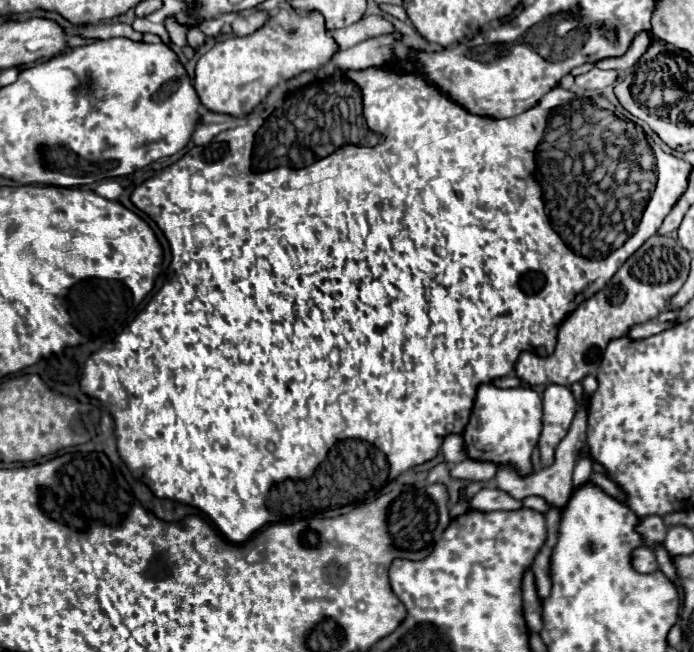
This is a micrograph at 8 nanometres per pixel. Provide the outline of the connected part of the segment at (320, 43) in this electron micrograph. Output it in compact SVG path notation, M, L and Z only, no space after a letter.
M280 6L254 34L216 42L196 64L194 88L208 110L244 118L278 82L324 66L336 50L338 44L318 10L298 12L292 6Z

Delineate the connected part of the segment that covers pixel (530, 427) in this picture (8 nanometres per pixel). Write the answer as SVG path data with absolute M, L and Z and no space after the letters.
M492 384L478 386L470 422L464 430L466 454L472 460L490 460L496 464L512 464L518 472L532 470L530 454L542 430L542 402L532 388L496 388Z

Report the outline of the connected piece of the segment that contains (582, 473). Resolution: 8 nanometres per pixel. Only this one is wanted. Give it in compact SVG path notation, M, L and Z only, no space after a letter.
M582 456L578 462L576 462L576 468L574 468L574 476L572 476L572 490L580 488L582 484L588 482L592 474L592 460L590 456Z

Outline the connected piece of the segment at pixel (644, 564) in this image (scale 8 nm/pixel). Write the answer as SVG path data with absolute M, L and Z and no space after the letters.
M638 546L638 548L632 552L632 566L634 566L638 572L644 572L644 574L658 570L658 562L656 562L654 550L652 550L652 548L646 548L646 546Z

